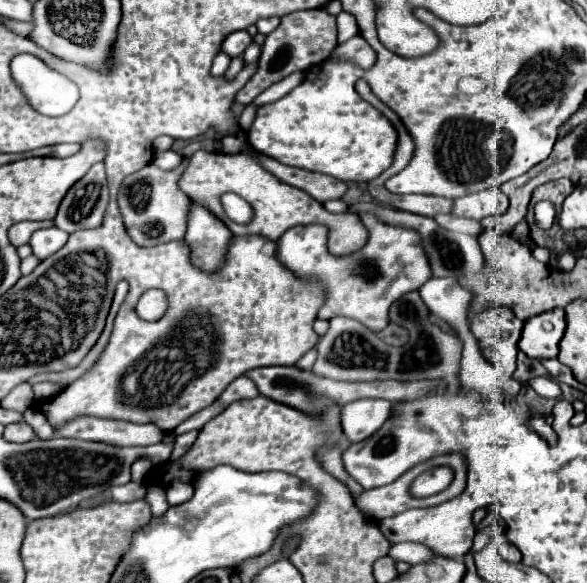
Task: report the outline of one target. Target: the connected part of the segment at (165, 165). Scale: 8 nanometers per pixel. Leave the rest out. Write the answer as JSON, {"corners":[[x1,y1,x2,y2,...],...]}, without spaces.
{"corners":[[174,150,168,152,156,152,154,154,154,164,160,166,162,170,174,170,178,164,182,164,182,156]]}

